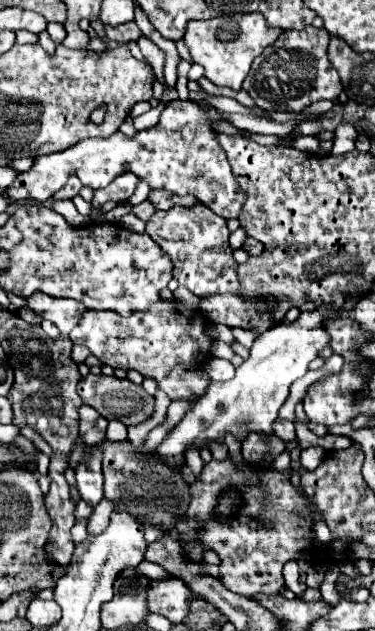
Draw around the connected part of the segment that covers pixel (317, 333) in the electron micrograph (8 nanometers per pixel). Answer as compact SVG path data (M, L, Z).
M322 306L314 312L302 312L294 322L282 322L262 332L250 350L250 358L236 368L236 376L228 382L212 382L206 394L184 414L180 424L164 436L162 444L154 450L154 458L182 470L186 466L184 454L188 446L204 448L210 442L224 440L226 434L242 442L252 432L272 432L272 424L290 394L292 382L302 378L308 372L308 364L328 346L330 336L322 328L324 316L336 316L340 312Z

